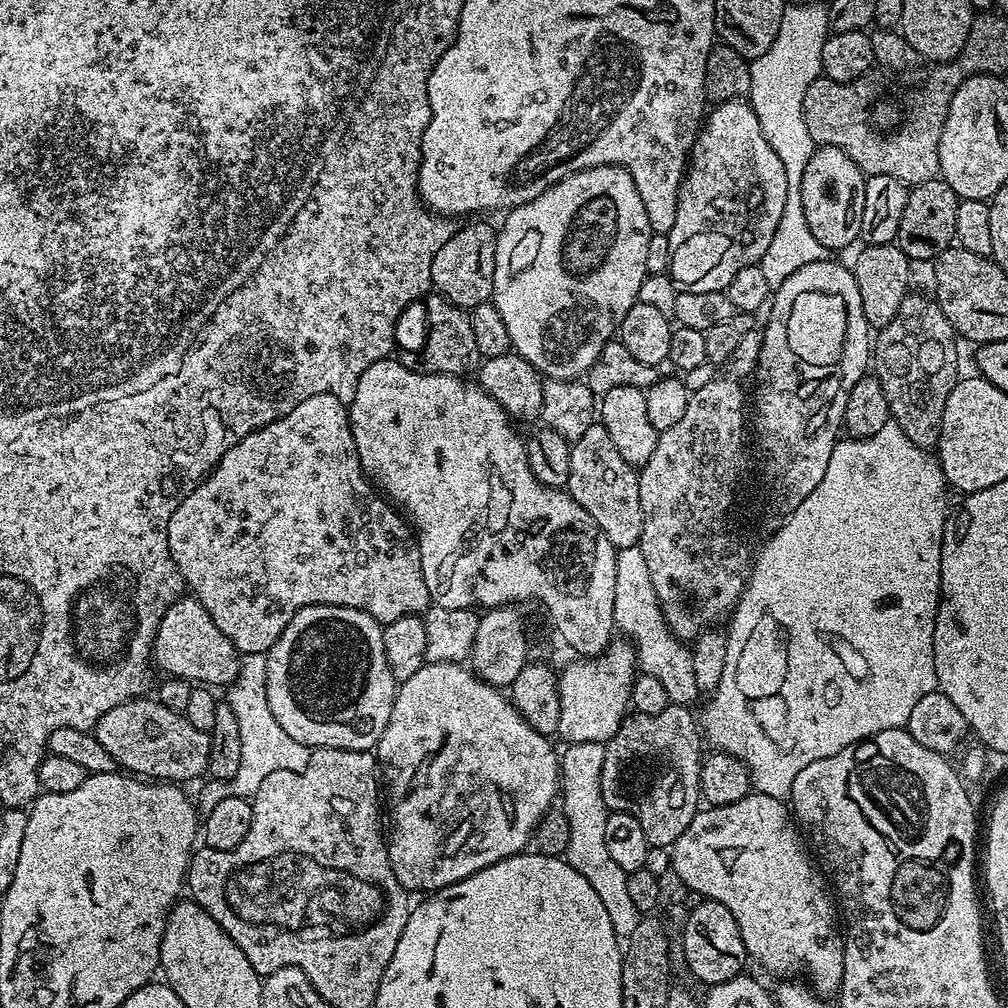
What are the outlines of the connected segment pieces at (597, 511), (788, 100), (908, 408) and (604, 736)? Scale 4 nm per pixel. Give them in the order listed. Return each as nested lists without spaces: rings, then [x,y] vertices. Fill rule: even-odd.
[[[593,422],[590,430],[582,434],[582,438],[571,441],[570,474],[568,475],[569,496],[598,522],[602,534],[614,547],[634,548],[640,543],[642,534],[642,502],[638,498],[638,482],[640,477],[637,469],[614,447],[610,434],[606,434],[603,424]]]
[[[820,4],[787,5],[779,26],[778,35],[770,50],[751,61],[750,103],[754,114],[758,114],[758,126],[766,132],[804,132],[806,118],[802,110],[802,98],[810,82],[818,79],[821,66],[822,46],[829,33],[828,7]]]
[[[916,294],[906,297],[898,314],[874,336],[874,374],[882,382],[889,417],[914,446],[925,450],[940,443],[942,410],[946,410],[946,398],[961,375],[956,343],[956,332],[935,299]]]
[[[624,638],[613,639],[612,643],[604,649],[599,656],[580,658],[568,665],[559,673],[559,718],[558,732],[565,743],[607,743],[614,733],[620,728],[620,723],[625,719],[632,696],[632,686],[638,672],[637,652],[631,641]]]

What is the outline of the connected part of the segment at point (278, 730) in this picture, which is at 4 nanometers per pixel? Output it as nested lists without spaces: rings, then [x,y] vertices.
[[[249,652],[241,657],[239,674],[227,689],[226,702],[231,706],[238,719],[238,730],[241,735],[242,755],[239,758],[238,774],[230,780],[207,779],[198,794],[196,793],[197,815],[204,819],[224,798],[242,796],[251,798],[256,795],[259,786],[272,773],[301,773],[309,764],[311,749],[298,743],[290,734],[279,726],[278,720],[270,711],[269,699],[266,696],[266,662],[265,653]]]

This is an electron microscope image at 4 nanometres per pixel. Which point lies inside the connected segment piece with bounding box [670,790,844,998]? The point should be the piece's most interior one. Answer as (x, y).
(748, 855)

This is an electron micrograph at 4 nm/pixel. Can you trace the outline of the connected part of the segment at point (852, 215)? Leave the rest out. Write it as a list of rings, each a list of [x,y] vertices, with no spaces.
[[[834,146],[815,149],[801,178],[802,208],[806,210],[806,222],[810,222],[810,234],[822,242],[825,250],[844,248],[860,240],[865,179],[866,173],[842,150]]]

